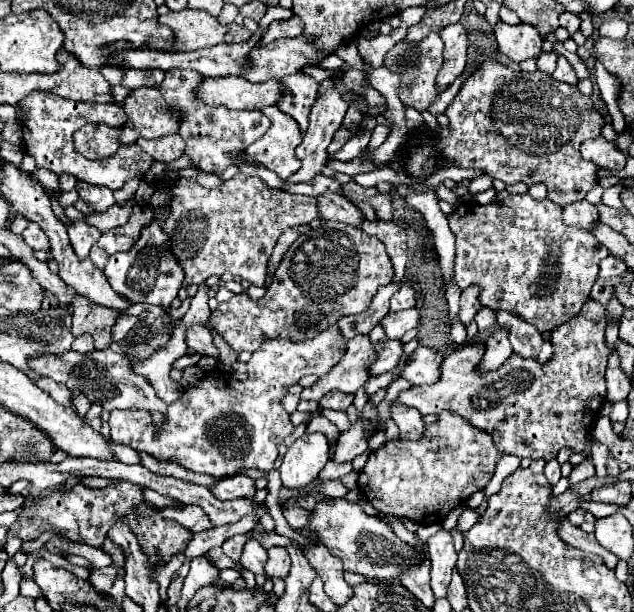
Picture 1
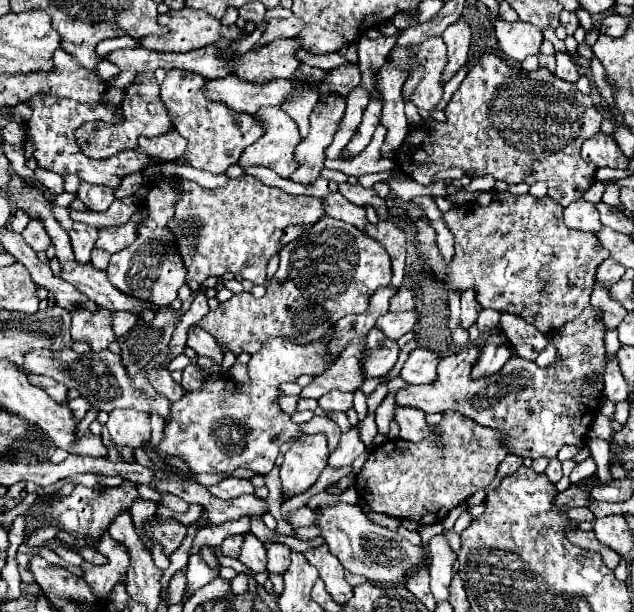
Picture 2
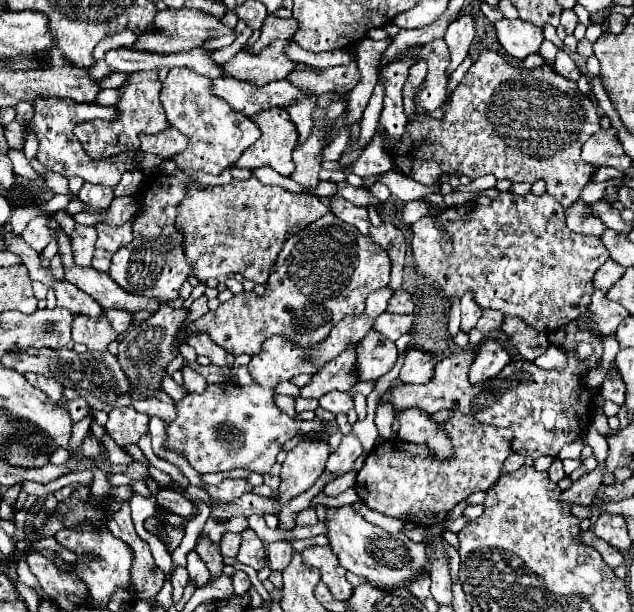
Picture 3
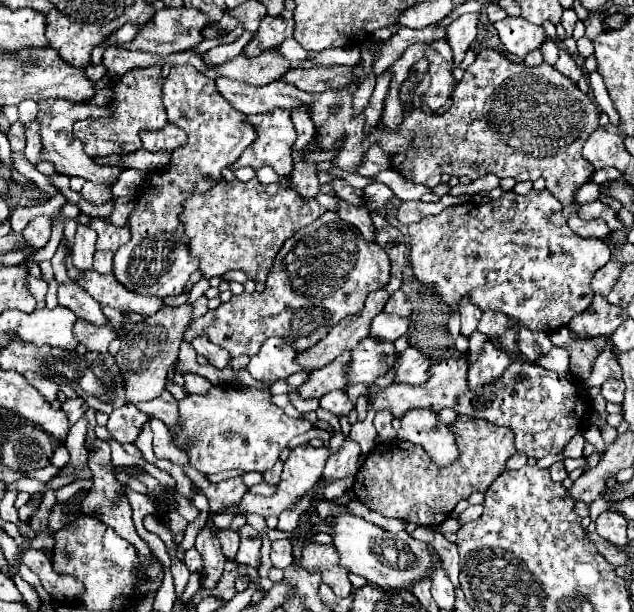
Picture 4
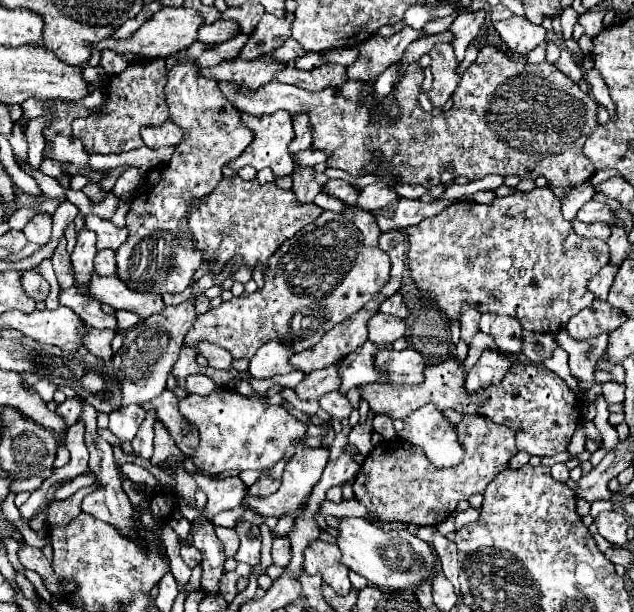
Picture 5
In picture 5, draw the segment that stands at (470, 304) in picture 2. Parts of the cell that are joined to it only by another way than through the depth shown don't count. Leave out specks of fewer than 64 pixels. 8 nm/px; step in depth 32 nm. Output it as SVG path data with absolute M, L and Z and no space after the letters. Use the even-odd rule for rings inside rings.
M468 304L462 306L462 316L460 316L460 322L462 322L462 338L466 342L472 340L472 336L478 332L478 320L480 320L480 312L476 308L470 308Z

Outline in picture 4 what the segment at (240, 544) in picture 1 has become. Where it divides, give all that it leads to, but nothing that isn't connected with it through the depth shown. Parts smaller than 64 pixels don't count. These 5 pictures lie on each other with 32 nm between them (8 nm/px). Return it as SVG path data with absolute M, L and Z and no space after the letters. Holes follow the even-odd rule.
M220 530L220 532L218 532L218 540L220 540L220 544L222 544L224 556L232 560L232 558L236 556L236 552L238 552L240 536L238 536L236 532L232 532L232 530Z

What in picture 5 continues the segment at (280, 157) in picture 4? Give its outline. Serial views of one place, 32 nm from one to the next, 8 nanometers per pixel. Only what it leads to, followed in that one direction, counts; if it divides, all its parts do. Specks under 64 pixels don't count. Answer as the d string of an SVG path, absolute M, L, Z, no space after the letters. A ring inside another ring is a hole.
M278 110L274 114L266 114L266 116L250 116L250 114L242 114L244 124L250 124L252 132L254 132L254 140L252 144L242 152L242 156L238 160L232 160L228 166L232 170L240 170L242 166L254 166L256 170L262 168L272 168L272 172L282 178L282 176L290 176L294 170L294 160L292 154L288 152L288 144L294 138L294 128L292 128L292 116L284 110Z

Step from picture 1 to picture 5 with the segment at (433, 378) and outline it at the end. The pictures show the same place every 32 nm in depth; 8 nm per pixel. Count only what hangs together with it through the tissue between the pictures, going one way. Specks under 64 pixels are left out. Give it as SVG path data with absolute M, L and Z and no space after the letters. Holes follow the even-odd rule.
M406 348L402 352L384 350L378 352L376 364L382 370L382 376L388 376L396 384L420 384L424 380L426 360L420 352Z

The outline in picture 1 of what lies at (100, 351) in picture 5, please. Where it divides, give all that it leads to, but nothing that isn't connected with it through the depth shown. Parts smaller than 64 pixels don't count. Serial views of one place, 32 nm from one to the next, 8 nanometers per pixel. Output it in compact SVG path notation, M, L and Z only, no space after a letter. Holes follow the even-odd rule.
M84 296L74 298L72 306L74 306L72 334L82 336L84 332L88 332L92 334L96 348L110 346L110 332L112 332L112 326L116 324L118 310L94 304Z

